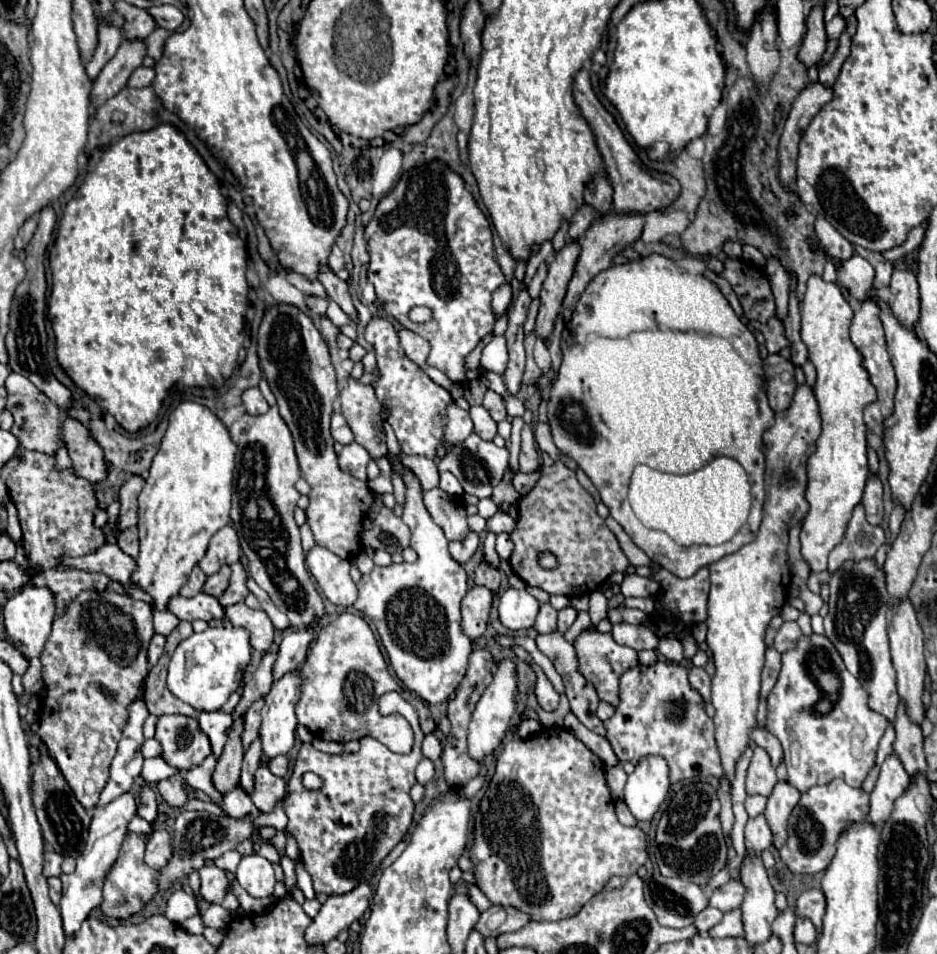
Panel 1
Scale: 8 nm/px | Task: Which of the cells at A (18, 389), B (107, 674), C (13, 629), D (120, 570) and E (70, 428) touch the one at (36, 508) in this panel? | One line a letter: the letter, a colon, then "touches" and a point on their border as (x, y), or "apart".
A: touches (35, 450)
B: touches (77, 595)
C: touches (51, 592)
D: touches (82, 570)
E: touches (80, 477)

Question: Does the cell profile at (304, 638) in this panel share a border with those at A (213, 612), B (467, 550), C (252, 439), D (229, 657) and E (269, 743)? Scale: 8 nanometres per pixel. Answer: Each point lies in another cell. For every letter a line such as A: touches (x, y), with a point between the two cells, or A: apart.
A: apart
B: apart
C: touches (303, 628)
D: apart
E: touches (285, 674)

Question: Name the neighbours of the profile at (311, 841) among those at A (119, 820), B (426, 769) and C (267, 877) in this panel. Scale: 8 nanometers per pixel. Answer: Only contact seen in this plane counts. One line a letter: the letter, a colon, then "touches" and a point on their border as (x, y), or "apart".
A: apart
B: touches (415, 769)
C: apart

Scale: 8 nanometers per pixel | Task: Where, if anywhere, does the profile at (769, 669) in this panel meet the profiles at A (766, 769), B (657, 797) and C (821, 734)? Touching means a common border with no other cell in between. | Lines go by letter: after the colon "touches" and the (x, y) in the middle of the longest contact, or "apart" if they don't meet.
A: apart
B: apart
C: touches (777, 676)

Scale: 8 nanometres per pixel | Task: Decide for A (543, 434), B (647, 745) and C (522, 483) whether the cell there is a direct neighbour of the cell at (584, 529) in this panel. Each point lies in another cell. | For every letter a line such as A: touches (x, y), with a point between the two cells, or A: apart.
A: touches (565, 464)
B: apart
C: touches (533, 485)

